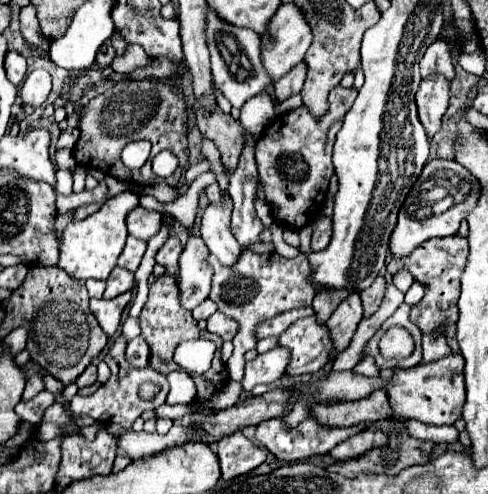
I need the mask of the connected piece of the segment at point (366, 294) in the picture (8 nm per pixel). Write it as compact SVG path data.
M378 276L370 288L360 292L360 300L362 300L362 306L364 306L364 318L370 318L378 310L382 296L384 296L384 286L386 286L384 276Z

